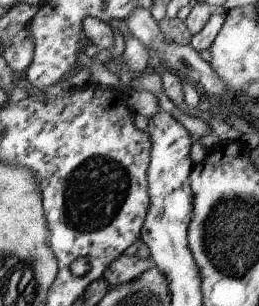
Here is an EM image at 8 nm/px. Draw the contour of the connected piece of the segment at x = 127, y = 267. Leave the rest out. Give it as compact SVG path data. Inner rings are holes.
M126 253L115 259L103 273L103 278L107 280L108 290L121 287L139 278L145 271L155 267L151 258L143 259L135 255L128 256Z

